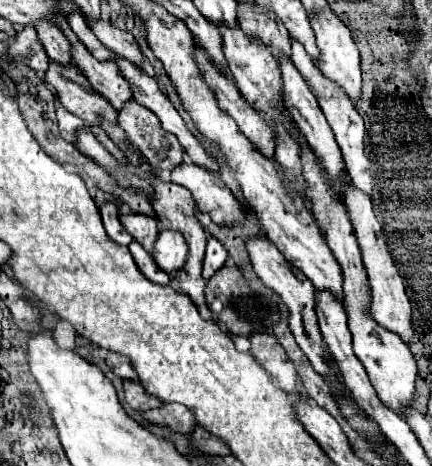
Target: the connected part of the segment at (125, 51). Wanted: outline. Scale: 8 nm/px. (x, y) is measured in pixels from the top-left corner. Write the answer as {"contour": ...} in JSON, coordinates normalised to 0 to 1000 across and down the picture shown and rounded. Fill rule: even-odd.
{"contour":[[[199,41],[204,58],[218,67],[218,75],[269,118],[296,127],[301,135],[329,144],[333,135],[333,118],[315,92],[315,84],[306,79],[306,71],[282,67],[273,58],[264,58],[250,41]]]}

